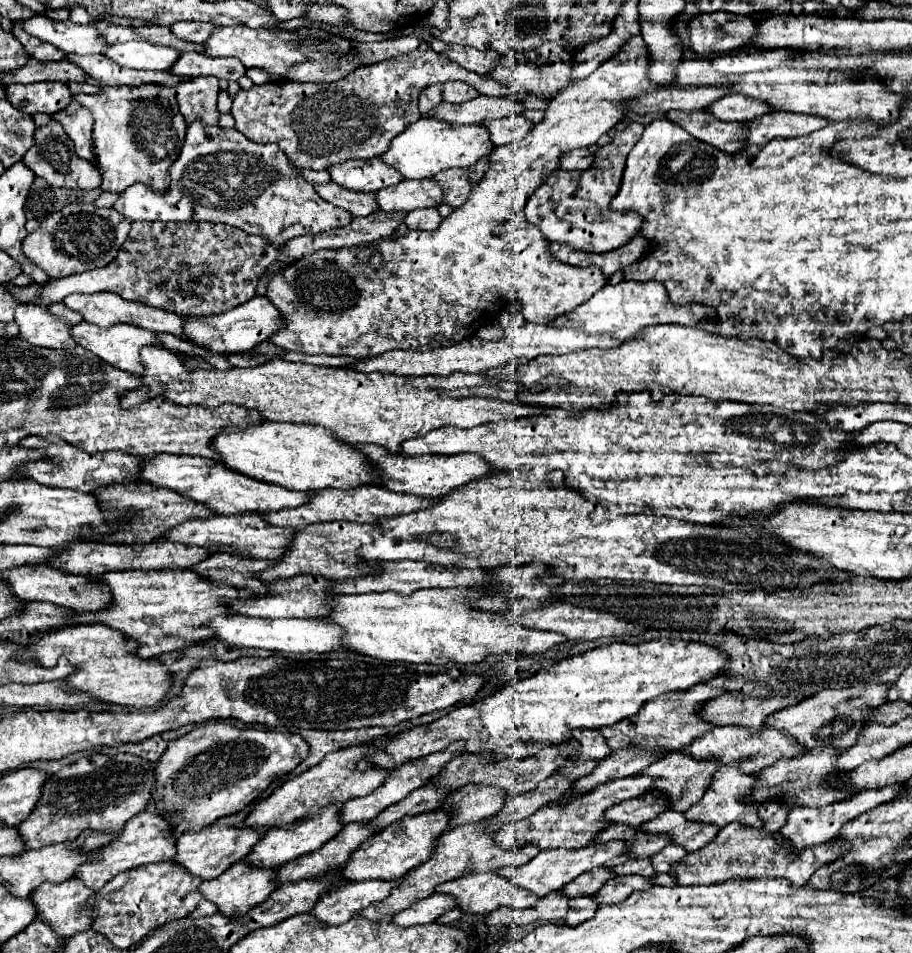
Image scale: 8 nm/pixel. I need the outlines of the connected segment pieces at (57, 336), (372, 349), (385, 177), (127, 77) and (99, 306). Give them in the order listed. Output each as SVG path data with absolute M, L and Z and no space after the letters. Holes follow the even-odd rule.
M19 304L15 308L13 322L19 326L19 338L27 340L33 346L45 346L45 348L77 346L71 334L67 334L67 326L71 324L51 316L47 308Z
M609 60L605 64L601 64L591 76L579 80L579 82L573 82L569 88L557 92L557 96L549 102L547 106L547 112L545 112L545 118L543 122L535 124L529 134L519 140L519 142L511 142L511 144L505 144L505 146L497 146L493 152L491 152L491 166L489 170L485 172L483 180L477 184L477 188L469 194L467 202L453 210L447 218L443 218L439 230L409 230L405 236L389 236L389 238L381 238L377 242L369 242L369 244L363 244L363 246L351 246L351 248L335 248L335 250L319 250L319 252L313 252L289 266L285 266L279 274L275 274L269 284L267 284L267 300L279 310L281 314L281 320L283 320L283 328L279 328L277 332L273 332L267 340L273 342L275 346L279 348L285 348L285 350L295 350L295 352L303 352L303 354L329 354L329 356L347 356L347 358L367 358L371 354L379 354L379 352L385 352L385 350L435 350L439 346L451 346L455 342L461 342L463 338L471 338L475 336L475 332L487 324L491 324L503 310L507 310L513 302L521 302L523 304L523 316L531 322L537 322L537 324L545 324L549 322L551 318L559 316L559 314L565 314L567 310L573 310L575 306L583 304L585 300L589 300L599 288L603 288L607 284L607 278L605 274L597 268L597 266L589 266L589 268L579 268L579 266L571 266L571 264L563 264L559 260L555 260L551 256L551 252L547 250L549 242L547 238L543 238L543 234L525 222L523 218L523 206L527 202L527 198L533 194L533 190L539 186L539 182L543 182L543 178L551 172L551 170L557 170L559 168L559 156L561 152L567 152L567 150L573 150L573 148L587 148L591 144L595 144L607 130L611 130L617 122L621 122L625 116L627 116L627 108L633 100L637 100L639 96L643 94L649 94L653 90L659 90L657 86L653 86L649 82L649 76L647 74L639 74L639 76L633 76L633 68L627 70L627 68L621 68L621 62L617 64L617 60ZM379 252L381 254L381 264L379 268L375 270L371 266L371 254Z
M379 158L369 160L347 160L335 166L329 166L331 180L339 186L355 192L375 192L393 184L399 184L401 174L383 164Z
M67 54L67 60L79 66L85 74L95 78L105 86L119 86L119 84L145 84L145 82L159 82L165 86L173 86L179 82L179 76L167 72L145 72L145 70L131 70L123 68L117 62L111 62L107 56L93 54L93 56L79 56Z
M95 292L95 294L71 294L63 300L63 304L69 310L75 310L83 316L85 322L97 324L97 326L111 326L111 324L131 324L131 326L139 326L139 328L147 328L151 332L169 332L173 336L181 336L183 338L183 318L161 310L161 308L153 308L141 302L129 302L125 298L121 298L119 294L113 292Z

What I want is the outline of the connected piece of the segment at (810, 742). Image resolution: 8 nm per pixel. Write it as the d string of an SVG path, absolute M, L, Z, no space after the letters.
M879 682L847 686L847 688L839 688L839 690L825 688L795 706L779 710L775 716L771 716L767 720L767 726L789 732L799 744L803 744L807 748L833 744L833 746L839 746L845 750L857 742L861 730L867 724L867 718L871 714L875 714L881 704L887 704L889 688L891 688L889 684L879 684Z

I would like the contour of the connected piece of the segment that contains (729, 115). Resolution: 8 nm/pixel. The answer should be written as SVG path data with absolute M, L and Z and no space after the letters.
M729 94L705 108L713 118L721 122L745 122L747 118L757 118L759 114L767 114L771 110L769 106L763 106L763 102L755 102L751 98L741 98L741 94Z

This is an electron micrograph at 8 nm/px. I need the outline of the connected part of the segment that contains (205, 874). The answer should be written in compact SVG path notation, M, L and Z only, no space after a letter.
M211 824L211 826L201 828L199 832L189 830L179 836L175 862L183 862L183 866L187 866L187 870L191 870L191 874L201 876L205 880L211 880L211 878L223 874L231 864L247 858L251 854L253 846L259 842L259 838L261 838L261 830L257 830L253 826Z

